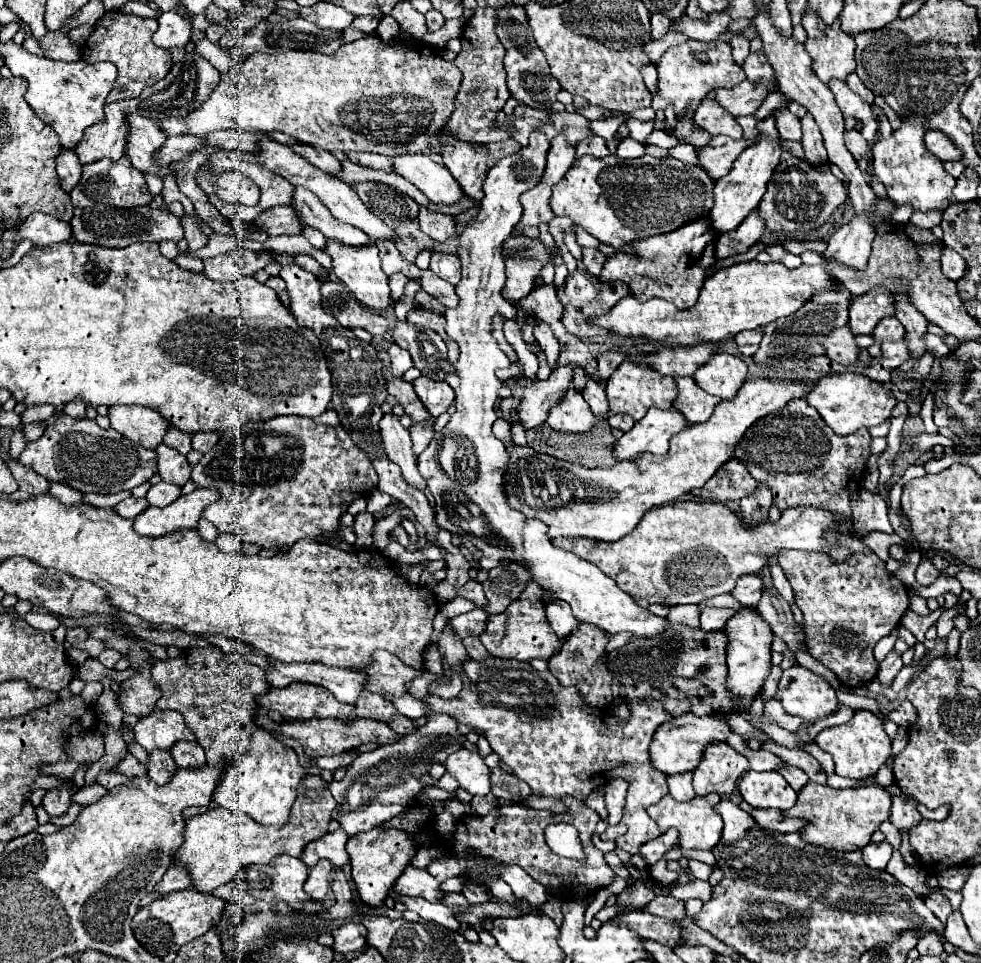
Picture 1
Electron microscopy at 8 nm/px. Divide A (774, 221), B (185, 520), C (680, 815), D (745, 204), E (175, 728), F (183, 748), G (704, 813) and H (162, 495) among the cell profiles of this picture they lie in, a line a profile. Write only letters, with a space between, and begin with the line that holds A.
A
B
C G
D
E
F
H

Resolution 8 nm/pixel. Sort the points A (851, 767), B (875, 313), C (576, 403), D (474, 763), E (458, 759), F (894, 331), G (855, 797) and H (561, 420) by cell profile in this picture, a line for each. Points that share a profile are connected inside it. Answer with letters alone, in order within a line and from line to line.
A
B
C H
D E
F
G

